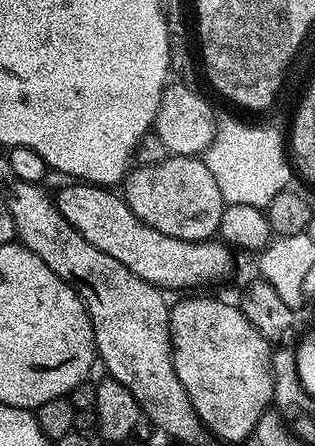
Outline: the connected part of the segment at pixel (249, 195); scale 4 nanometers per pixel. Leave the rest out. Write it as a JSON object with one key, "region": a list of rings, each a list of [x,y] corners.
{"region":[[[220,121],[205,151],[205,161],[209,172],[213,174],[213,180],[217,182],[217,188],[221,192],[224,203],[227,204],[249,204],[266,208],[275,196],[288,189],[287,181],[293,178],[292,165],[288,151],[285,149],[284,135],[282,133],[267,134],[267,124],[246,126],[243,122]]]}

